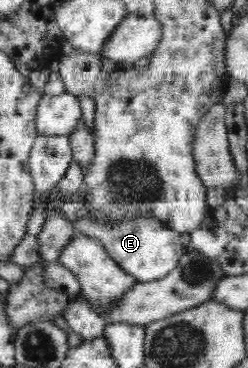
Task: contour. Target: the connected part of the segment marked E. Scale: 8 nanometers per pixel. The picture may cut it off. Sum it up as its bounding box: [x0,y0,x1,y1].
[72,217,185,283]

